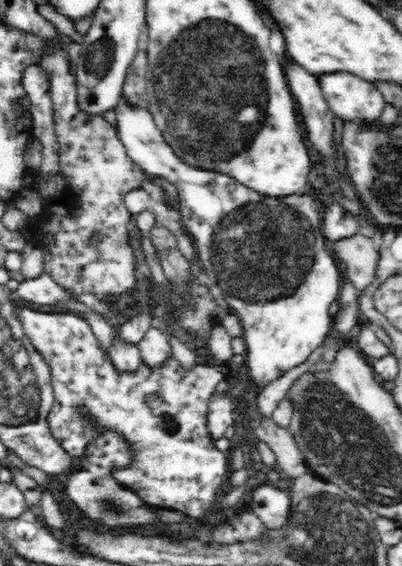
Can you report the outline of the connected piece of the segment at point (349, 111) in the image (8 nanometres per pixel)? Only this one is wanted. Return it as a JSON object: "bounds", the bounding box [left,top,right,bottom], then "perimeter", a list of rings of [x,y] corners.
{"bounds":[317,72,385,120],"perimeter":[[[331,72],[317,76],[320,89],[332,113],[342,120],[380,120],[385,100],[375,84],[351,72]]]}

